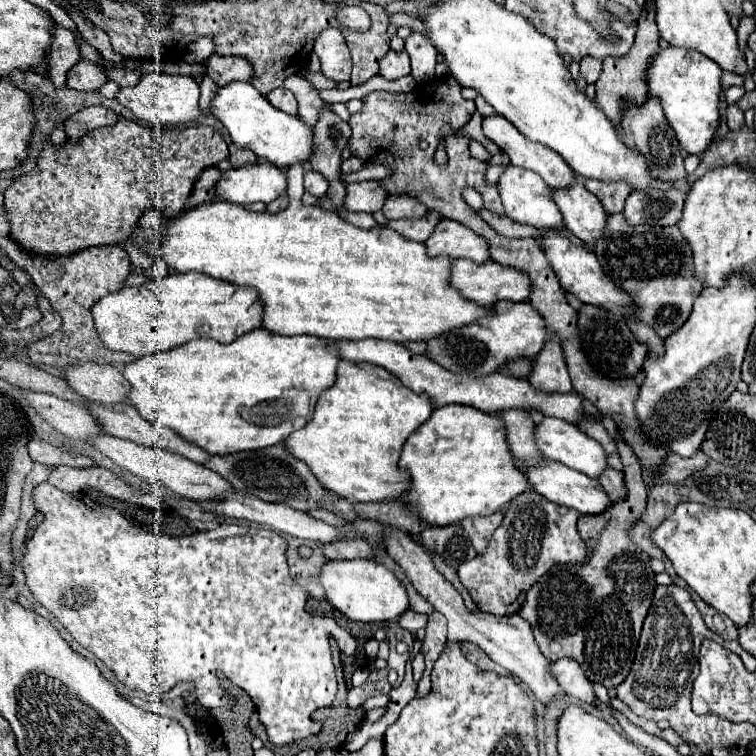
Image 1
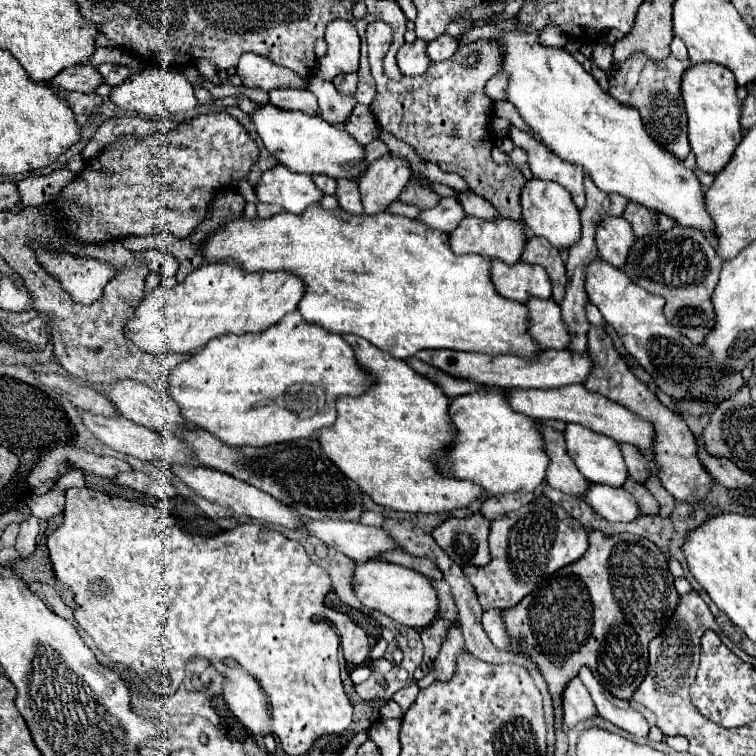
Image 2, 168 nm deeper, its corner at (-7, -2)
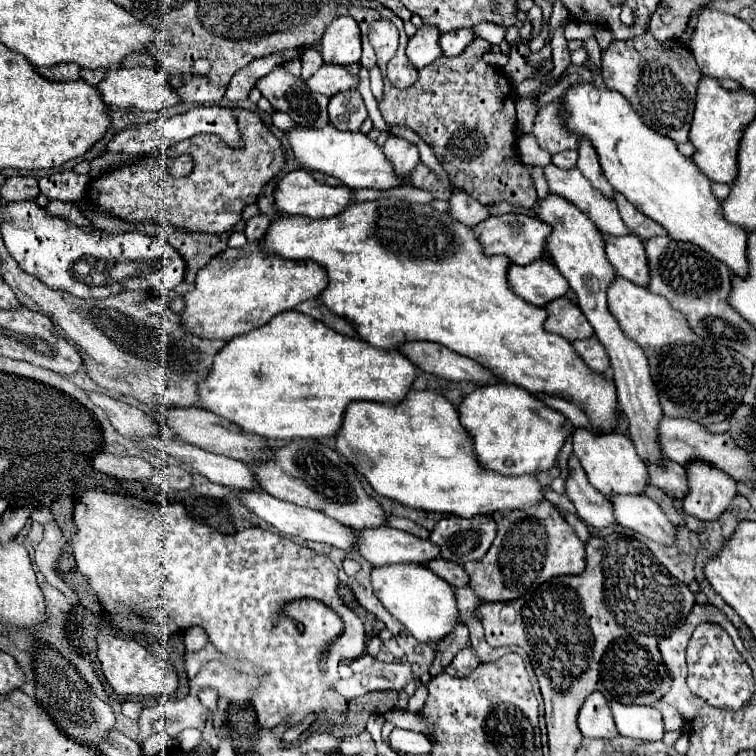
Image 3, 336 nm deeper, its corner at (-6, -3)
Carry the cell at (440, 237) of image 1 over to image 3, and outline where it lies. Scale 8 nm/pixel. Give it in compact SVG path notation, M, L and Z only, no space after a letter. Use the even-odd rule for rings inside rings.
M511 212L511 214L501 214L501 216L489 216L483 222L479 222L473 232L483 248L485 256L493 254L503 254L507 256L513 264L525 266L537 258L541 258L543 248L545 248L545 238L549 234L549 226L543 224L539 218L521 214L521 212Z

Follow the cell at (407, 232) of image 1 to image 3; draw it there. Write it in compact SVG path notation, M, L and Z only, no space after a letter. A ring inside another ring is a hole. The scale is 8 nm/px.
M453 190L451 198L449 198L447 214L453 220L457 220L457 222L461 222L461 224L465 224L469 228L473 228L475 224L479 224L481 220L485 220L489 216L487 206L479 204L475 198L465 194L463 190Z

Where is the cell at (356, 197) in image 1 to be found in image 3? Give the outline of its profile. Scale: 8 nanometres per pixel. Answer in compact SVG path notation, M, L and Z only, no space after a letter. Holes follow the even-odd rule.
M389 136L389 140L383 144L383 154L385 158L393 164L393 170L397 172L397 176L401 178L409 178L411 170L419 164L419 152L417 148L397 136Z

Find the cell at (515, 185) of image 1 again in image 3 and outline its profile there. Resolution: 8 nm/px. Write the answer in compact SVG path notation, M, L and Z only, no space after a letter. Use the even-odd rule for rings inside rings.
M547 194L545 198L539 198L535 214L541 222L551 224L551 234L547 236L547 252L555 260L555 266L559 268L559 272L569 280L569 286L577 294L577 304L579 304L581 312L593 326L597 340L607 350L607 356L611 360L613 380L617 386L617 402L629 420L629 438L633 440L637 454L643 460L661 462L663 456L657 448L655 432L657 432L657 422L663 416L663 410L661 410L653 380L649 376L649 364L647 364L643 350L621 332L617 320L611 316L611 312L607 308L605 292L617 274L615 274L613 266L605 260L607 256L605 256L603 236L599 234L597 226L577 206L573 206L569 200L561 198L557 194Z

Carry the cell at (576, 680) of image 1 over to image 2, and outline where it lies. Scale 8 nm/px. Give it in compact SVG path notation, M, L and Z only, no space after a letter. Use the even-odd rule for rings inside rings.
M582 667L578 677L582 679L582 683L586 685L586 689L590 691L594 703L596 703L596 709L598 713L610 721L612 725L632 733L632 735L638 735L638 737L648 737L648 731L650 731L650 725L648 721L628 703L628 701L622 701L614 695L610 695L596 679L594 675L590 673L588 667Z

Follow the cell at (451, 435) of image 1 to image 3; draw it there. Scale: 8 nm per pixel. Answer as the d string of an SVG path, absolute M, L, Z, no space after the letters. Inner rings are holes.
M507 382L475 388L459 404L459 420L473 442L479 466L501 476L525 476L549 470L555 464L565 438L573 430L571 422L559 412L545 408L543 402L521 386Z

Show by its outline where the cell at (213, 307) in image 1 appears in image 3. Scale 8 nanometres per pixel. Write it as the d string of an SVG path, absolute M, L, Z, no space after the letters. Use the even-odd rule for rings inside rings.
M257 242L247 244L243 248L229 248L219 256L211 258L211 262L197 272L195 288L183 294L185 308L179 314L179 326L185 332L203 340L229 340L235 334L245 334L253 328L267 324L279 312L291 310L305 300L317 298L325 286L327 286L327 276L323 268L319 268L319 264L315 262L291 262L273 256L263 256L263 252L259 252Z

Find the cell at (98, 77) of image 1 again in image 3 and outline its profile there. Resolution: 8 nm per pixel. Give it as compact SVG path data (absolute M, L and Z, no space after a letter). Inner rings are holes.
M57 64L55 68L39 68L37 70L43 78L51 82L73 82L81 80L81 68L77 64Z

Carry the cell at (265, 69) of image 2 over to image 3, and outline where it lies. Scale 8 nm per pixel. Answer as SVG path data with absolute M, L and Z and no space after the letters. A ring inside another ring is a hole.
M323 64L315 76L305 80L305 84L319 94L333 96L335 92L357 88L359 78L351 76L345 68L335 68L335 64Z

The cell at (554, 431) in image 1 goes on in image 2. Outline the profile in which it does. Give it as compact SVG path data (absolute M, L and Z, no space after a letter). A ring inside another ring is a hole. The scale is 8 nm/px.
M568 425L564 431L564 439L568 445L568 455L572 457L572 461L580 469L580 473L590 483L602 483L602 485L612 485L612 487L622 487L626 483L628 469L626 469L626 463L622 459L620 445L614 439L604 437L600 433L594 433L582 425Z

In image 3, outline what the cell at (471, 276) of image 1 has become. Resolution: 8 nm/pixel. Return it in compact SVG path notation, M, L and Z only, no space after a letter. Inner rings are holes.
M543 258L527 266L511 264L507 270L507 282L517 296L533 306L545 306L547 302L565 296L569 290L565 276Z

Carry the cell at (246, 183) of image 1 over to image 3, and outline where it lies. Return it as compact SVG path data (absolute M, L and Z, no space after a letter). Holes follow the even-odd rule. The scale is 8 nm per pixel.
M293 170L277 180L275 186L275 206L281 214L299 214L309 218L325 218L343 212L345 206L351 204L351 190L347 186L327 186L319 184L307 170Z

